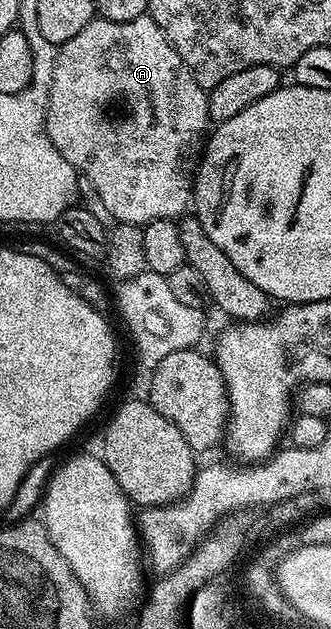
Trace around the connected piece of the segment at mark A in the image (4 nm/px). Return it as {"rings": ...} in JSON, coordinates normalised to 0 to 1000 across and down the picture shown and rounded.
{"rings":[[[290,25],[269,38],[257,38],[257,45],[245,45],[245,51],[233,51],[233,57],[221,57],[221,64],[193,67],[178,75],[172,102],[160,108],[160,127],[142,148],[142,215],[148,223],[160,223],[172,242],[184,242],[184,248],[196,248],[196,254],[208,254],[208,261],[221,261],[221,267],[239,272],[242,278],[266,281],[272,291],[293,299],[308,323],[338,339],[347,353],[396,353],[408,359],[432,359],[489,347],[529,350],[562,335],[553,332],[562,328],[568,332],[583,321],[589,273],[613,242],[619,221],[631,213],[625,153],[628,145],[601,138],[583,114],[553,100],[547,89],[498,57],[498,51],[474,45],[474,38],[453,25],[387,35],[344,35]]]}

